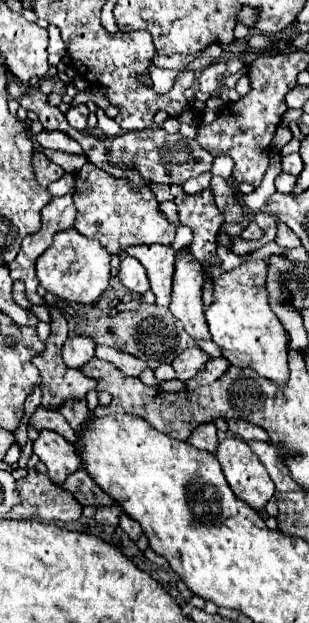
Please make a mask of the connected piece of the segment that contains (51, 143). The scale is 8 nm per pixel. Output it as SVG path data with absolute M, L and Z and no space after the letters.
M42 131L36 135L36 141L46 147L46 149L60 149L66 153L82 153L80 145L76 141L72 141L70 135L64 135L62 131Z

